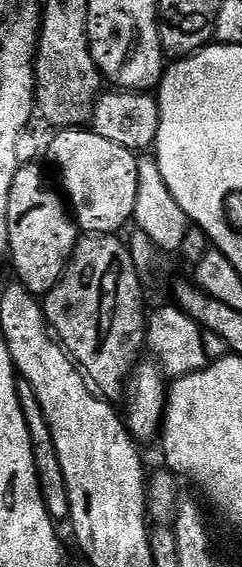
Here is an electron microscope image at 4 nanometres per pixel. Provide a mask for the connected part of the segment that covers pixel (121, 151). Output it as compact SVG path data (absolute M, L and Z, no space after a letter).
M85 127L58 130L53 135L50 160L58 167L58 176L62 179L61 191L68 201L75 225L83 233L95 236L121 233L121 228L134 219L139 157Z

